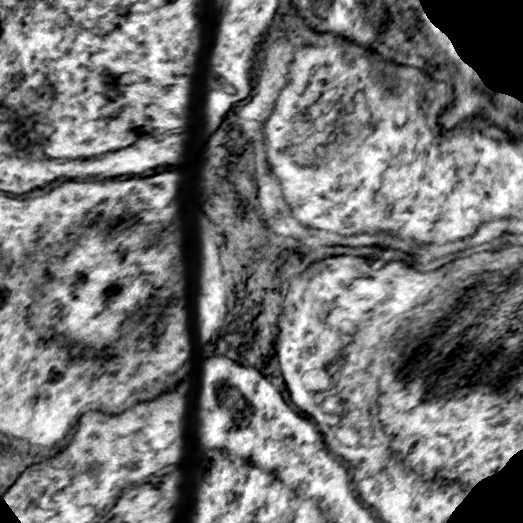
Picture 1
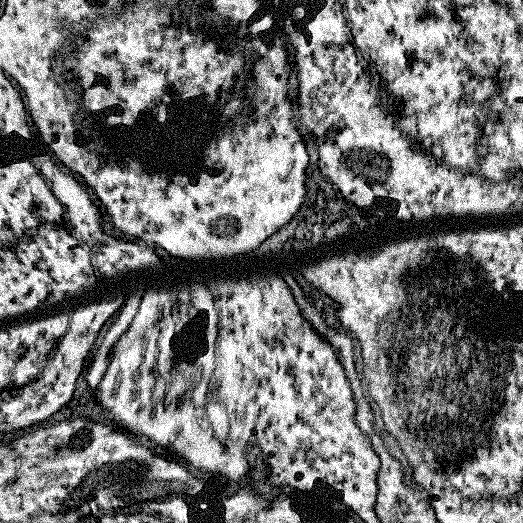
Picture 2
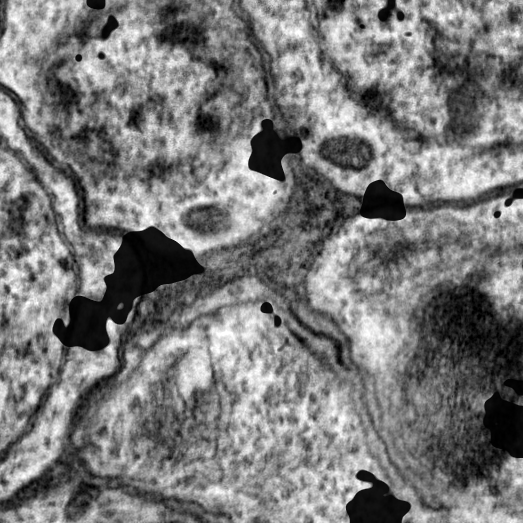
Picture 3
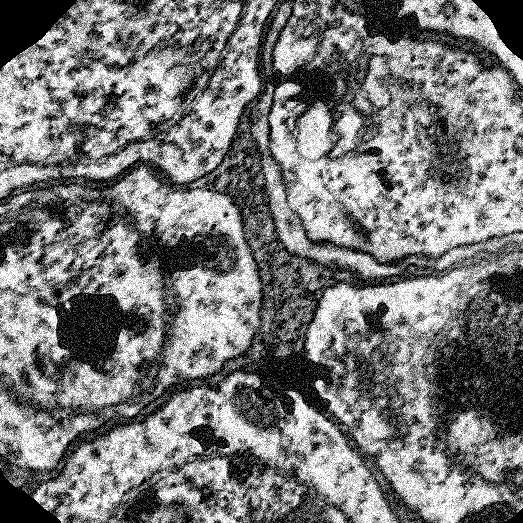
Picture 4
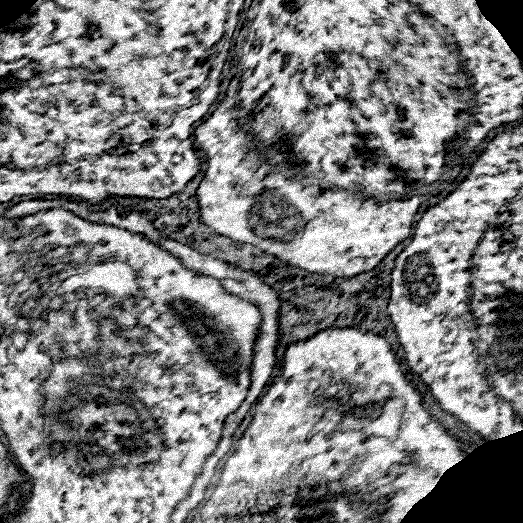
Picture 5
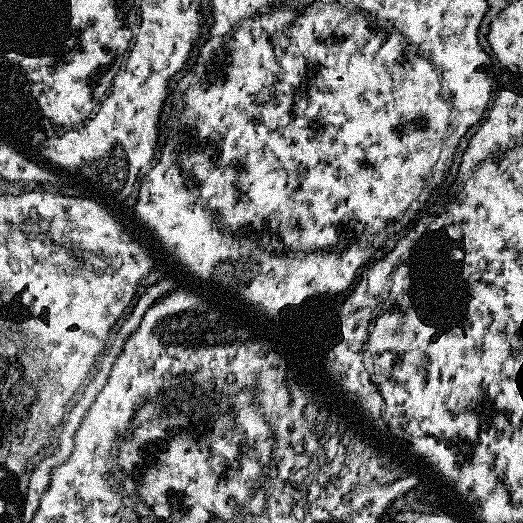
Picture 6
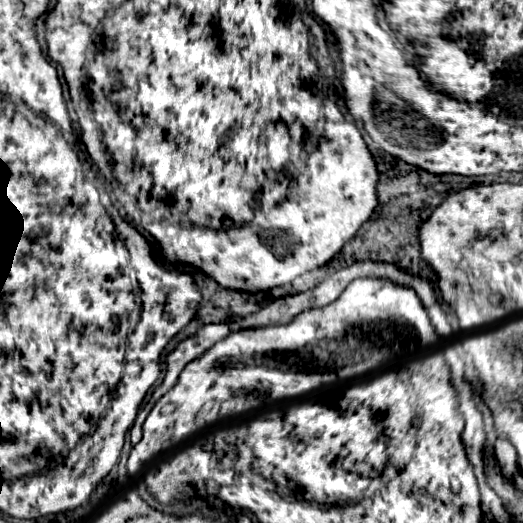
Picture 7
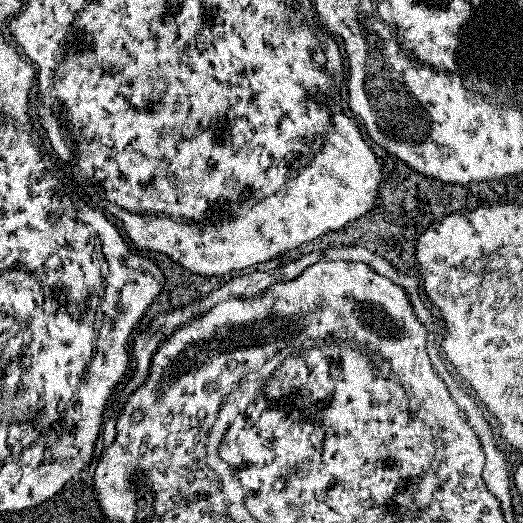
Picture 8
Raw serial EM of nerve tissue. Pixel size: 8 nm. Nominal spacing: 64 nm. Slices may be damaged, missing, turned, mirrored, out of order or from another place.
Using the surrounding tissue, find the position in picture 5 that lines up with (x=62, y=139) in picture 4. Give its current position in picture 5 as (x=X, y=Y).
(x=198, y=44)

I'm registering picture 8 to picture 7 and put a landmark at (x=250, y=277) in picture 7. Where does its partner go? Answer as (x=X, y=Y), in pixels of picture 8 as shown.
(x=222, y=259)

